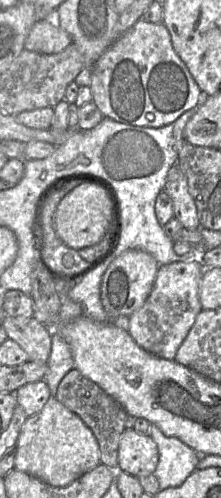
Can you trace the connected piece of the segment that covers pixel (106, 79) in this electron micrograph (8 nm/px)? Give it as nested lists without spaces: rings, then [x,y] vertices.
[[[139,19],[122,34],[91,67],[92,101],[104,117],[140,127],[160,128],[177,120],[184,112],[197,108],[204,94],[185,63],[175,52],[171,35],[164,23]]]

